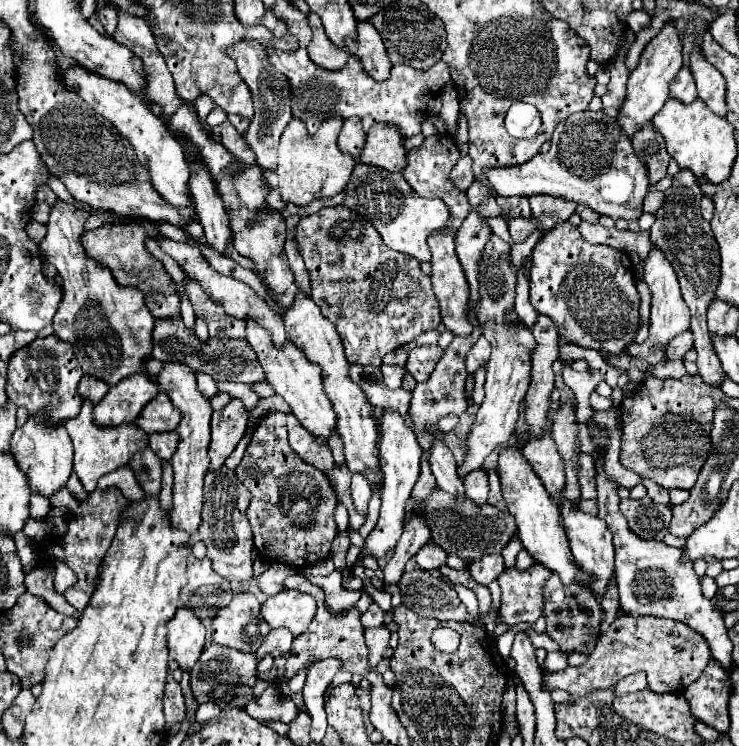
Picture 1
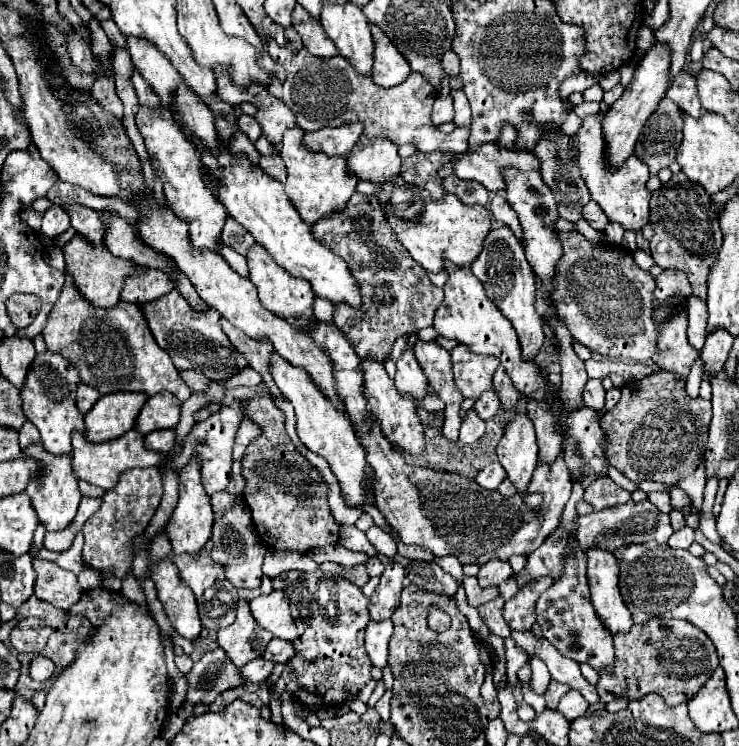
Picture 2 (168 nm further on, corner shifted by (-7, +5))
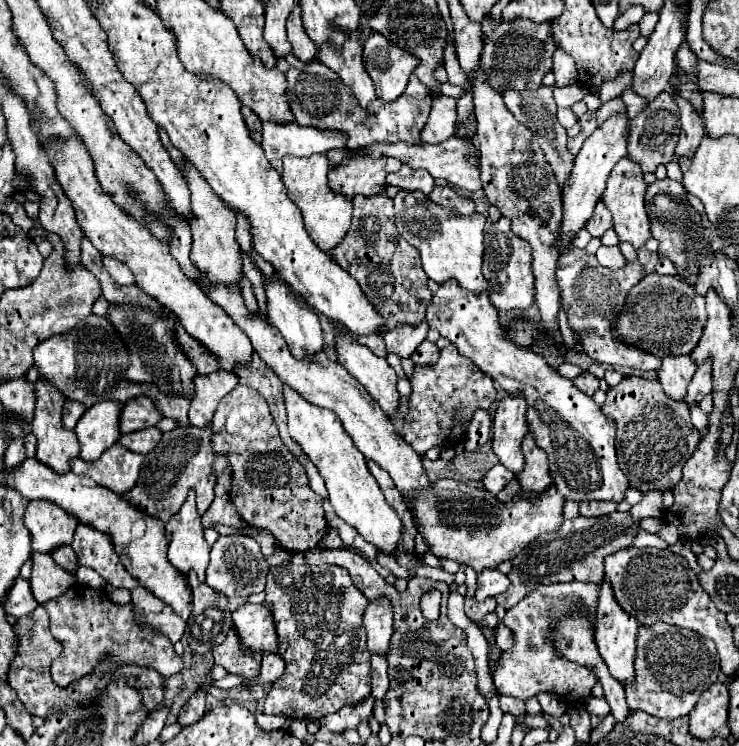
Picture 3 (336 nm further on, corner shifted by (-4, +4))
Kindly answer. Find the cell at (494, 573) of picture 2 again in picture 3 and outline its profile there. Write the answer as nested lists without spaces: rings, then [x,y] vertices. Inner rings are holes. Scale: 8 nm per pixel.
[[[486,569],[484,573],[478,575],[478,585],[476,585],[476,601],[484,601],[488,597],[494,597],[498,593],[504,593],[508,589],[510,581],[504,573],[500,573],[498,569]]]

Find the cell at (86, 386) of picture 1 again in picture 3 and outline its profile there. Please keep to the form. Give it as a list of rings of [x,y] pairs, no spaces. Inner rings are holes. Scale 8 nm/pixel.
[[[66,401],[64,403],[64,409],[62,409],[62,425],[66,429],[74,429],[74,425],[78,423],[78,419],[82,417],[84,413],[84,405],[78,403],[78,401]]]

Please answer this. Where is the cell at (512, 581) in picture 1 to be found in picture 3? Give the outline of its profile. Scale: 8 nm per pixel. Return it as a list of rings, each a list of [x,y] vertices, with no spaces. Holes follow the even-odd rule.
[[[554,583],[554,585],[540,585],[528,597],[524,597],[518,605],[506,611],[504,625],[514,633],[512,649],[502,653],[498,669],[494,673],[494,685],[498,693],[512,695],[518,699],[530,699],[538,693],[554,693],[560,697],[568,697],[568,703],[584,703],[592,695],[592,687],[598,683],[598,677],[584,665],[572,663],[562,657],[552,639],[554,621],[560,619],[564,613],[570,613],[572,607],[580,605],[588,611],[588,621],[596,623],[596,597],[598,585],[584,585],[584,583]]]

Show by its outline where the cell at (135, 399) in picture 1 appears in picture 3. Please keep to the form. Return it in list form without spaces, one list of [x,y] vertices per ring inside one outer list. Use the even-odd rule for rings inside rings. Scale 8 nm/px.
[[[100,401],[84,411],[74,429],[80,443],[80,459],[96,461],[120,439],[120,409],[122,405],[116,401]]]

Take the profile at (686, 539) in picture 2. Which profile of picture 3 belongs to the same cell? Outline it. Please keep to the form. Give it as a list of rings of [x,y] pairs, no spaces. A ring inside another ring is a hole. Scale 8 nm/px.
[[[640,529],[630,546],[630,548],[633,547],[636,548],[653,547],[661,550],[666,549],[668,545],[666,545],[666,543],[664,543],[664,540],[660,539],[657,535],[650,534],[643,529]]]

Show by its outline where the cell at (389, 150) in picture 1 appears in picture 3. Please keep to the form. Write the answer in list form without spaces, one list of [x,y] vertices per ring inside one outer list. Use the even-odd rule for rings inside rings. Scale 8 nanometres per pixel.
[[[352,157],[346,159],[340,167],[330,169],[328,185],[334,193],[342,193],[344,197],[372,197],[378,195],[386,183],[384,171],[386,159],[370,159],[370,157]]]

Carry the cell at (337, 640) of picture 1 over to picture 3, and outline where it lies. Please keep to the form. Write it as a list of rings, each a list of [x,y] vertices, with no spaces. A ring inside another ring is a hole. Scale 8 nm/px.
[[[282,563],[276,567],[270,567],[268,573],[268,583],[266,583],[266,605],[272,605],[272,619],[276,625],[276,633],[278,633],[278,655],[284,657],[286,669],[280,677],[280,681],[276,681],[264,701],[264,713],[266,715],[284,715],[290,719],[300,719],[300,721],[318,721],[328,713],[338,711],[344,705],[356,705],[362,699],[366,699],[370,695],[370,653],[366,651],[366,633],[364,633],[364,623],[362,623],[362,613],[368,605],[368,599],[356,589],[356,585],[350,579],[350,573],[346,569],[340,569],[338,565],[294,565],[294,563]]]

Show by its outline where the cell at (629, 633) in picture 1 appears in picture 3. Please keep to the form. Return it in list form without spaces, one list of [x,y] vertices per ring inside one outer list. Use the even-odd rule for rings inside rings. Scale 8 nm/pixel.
[[[656,623],[638,629],[636,683],[626,689],[626,699],[632,709],[642,709],[660,719],[678,719],[690,713],[698,697],[720,675],[720,659],[716,645],[698,633]]]

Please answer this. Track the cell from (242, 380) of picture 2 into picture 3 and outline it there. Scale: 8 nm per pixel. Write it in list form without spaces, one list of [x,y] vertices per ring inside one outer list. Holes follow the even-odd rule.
[[[214,371],[210,375],[198,375],[194,385],[196,397],[190,403],[190,423],[206,427],[212,421],[220,399],[238,385],[238,377],[228,371]]]

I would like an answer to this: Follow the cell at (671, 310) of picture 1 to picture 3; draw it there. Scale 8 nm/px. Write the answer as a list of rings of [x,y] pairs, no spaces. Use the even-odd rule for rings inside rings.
[[[688,355],[664,357],[662,367],[658,369],[658,381],[668,397],[672,397],[674,401],[682,401],[694,371],[696,371],[696,365]]]

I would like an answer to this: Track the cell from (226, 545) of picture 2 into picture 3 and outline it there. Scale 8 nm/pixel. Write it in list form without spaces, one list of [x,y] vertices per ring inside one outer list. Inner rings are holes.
[[[220,537],[212,545],[210,553],[210,565],[206,569],[206,583],[216,591],[226,595],[228,599],[232,597],[248,597],[252,593],[264,591],[266,585],[266,575],[268,575],[268,563],[264,555],[260,553],[260,545],[252,537]]]

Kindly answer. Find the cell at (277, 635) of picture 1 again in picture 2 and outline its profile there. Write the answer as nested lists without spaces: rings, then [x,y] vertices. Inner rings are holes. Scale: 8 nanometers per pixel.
[[[273,638],[267,644],[267,650],[263,652],[263,656],[267,660],[273,660],[273,662],[289,662],[293,658],[293,652],[295,652],[293,642],[289,642],[289,640],[275,640]]]

